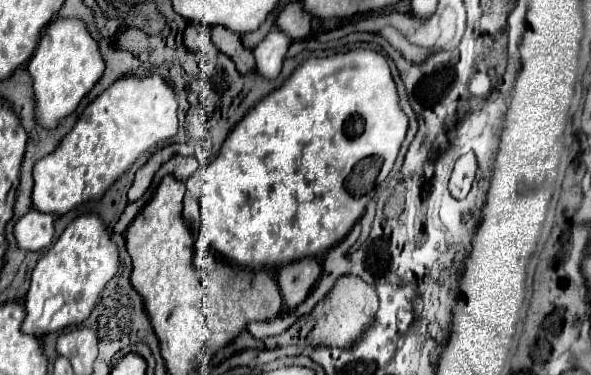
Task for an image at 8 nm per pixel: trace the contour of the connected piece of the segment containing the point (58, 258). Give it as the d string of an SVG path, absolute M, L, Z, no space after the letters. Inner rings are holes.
M86 214L72 220L58 238L58 242L42 254L32 270L30 288L24 302L26 318L22 322L22 332L40 338L48 332L84 322L116 270L118 246L112 242L100 216Z

